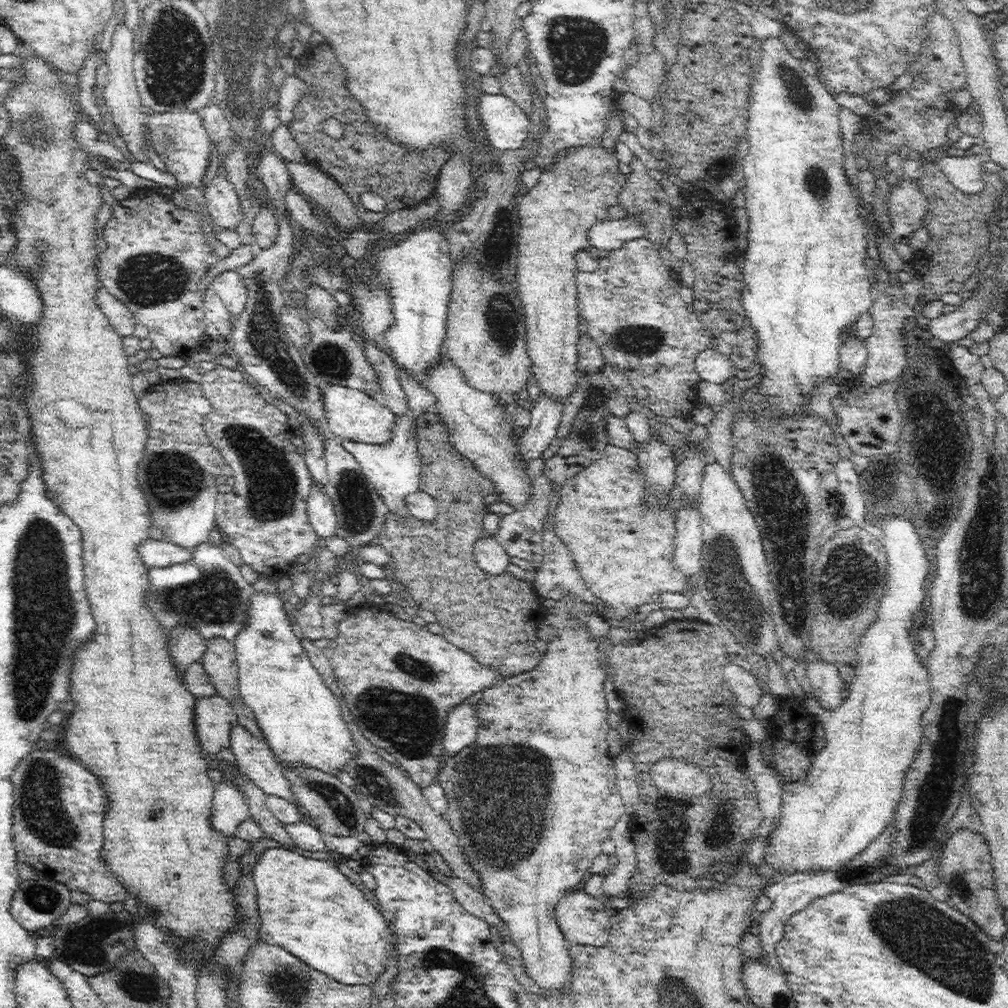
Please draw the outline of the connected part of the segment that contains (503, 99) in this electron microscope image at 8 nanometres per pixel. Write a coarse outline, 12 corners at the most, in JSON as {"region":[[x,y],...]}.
{"region":[[484,93],[475,115],[494,148],[515,152],[529,114],[510,97]]}

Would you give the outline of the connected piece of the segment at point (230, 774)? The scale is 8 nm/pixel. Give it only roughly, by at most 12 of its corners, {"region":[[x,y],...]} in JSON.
{"region":[[234,763],[218,780],[212,823],[235,835],[251,816]]}

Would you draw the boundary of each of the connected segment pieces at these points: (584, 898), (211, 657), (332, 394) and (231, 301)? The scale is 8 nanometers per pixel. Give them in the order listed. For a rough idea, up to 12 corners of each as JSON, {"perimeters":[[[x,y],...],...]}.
{"perimeters":[[[563,896],[555,921],[566,942],[608,947],[606,899]],[[208,637],[198,661],[218,694],[236,707],[241,726],[262,731],[239,693],[235,641]],[[323,386],[328,433],[384,446],[397,417],[379,398]],[[238,269],[220,272],[208,288],[234,318],[248,300]]]}

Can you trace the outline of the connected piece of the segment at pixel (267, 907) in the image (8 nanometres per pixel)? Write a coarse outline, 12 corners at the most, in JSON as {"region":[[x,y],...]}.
{"region":[[267,848],[252,876],[274,944],[373,985],[389,923],[333,863]]}

